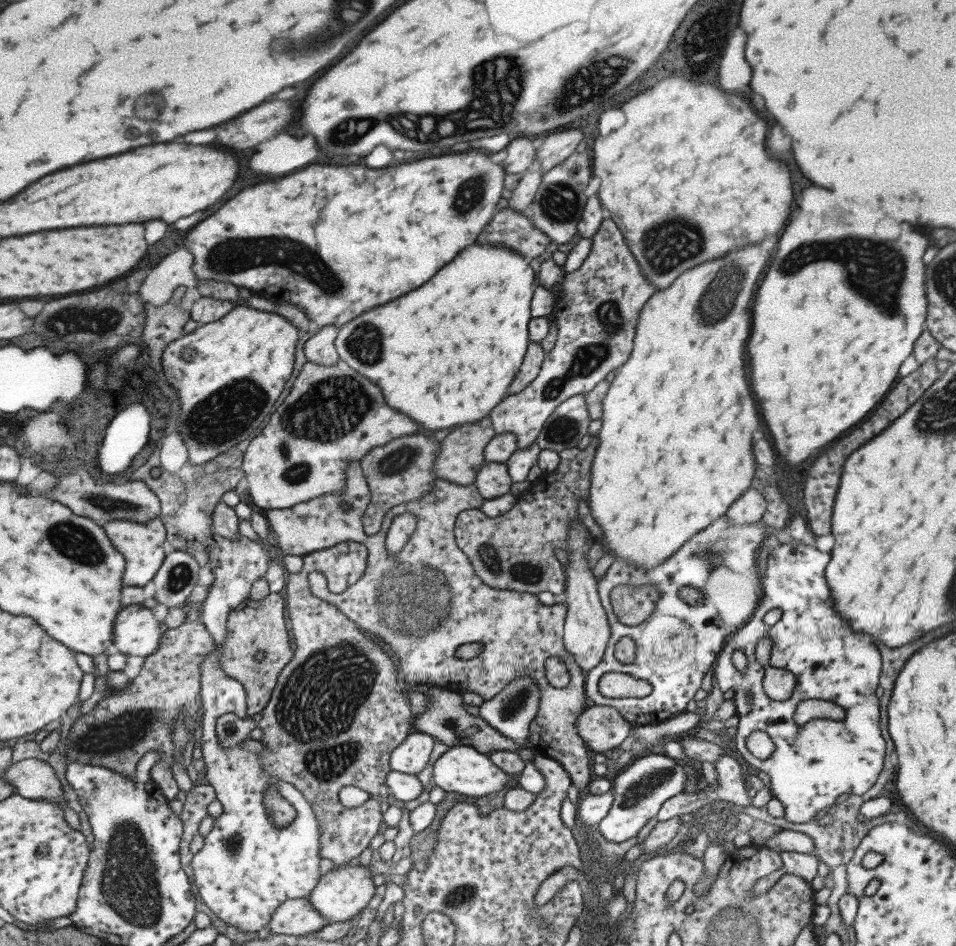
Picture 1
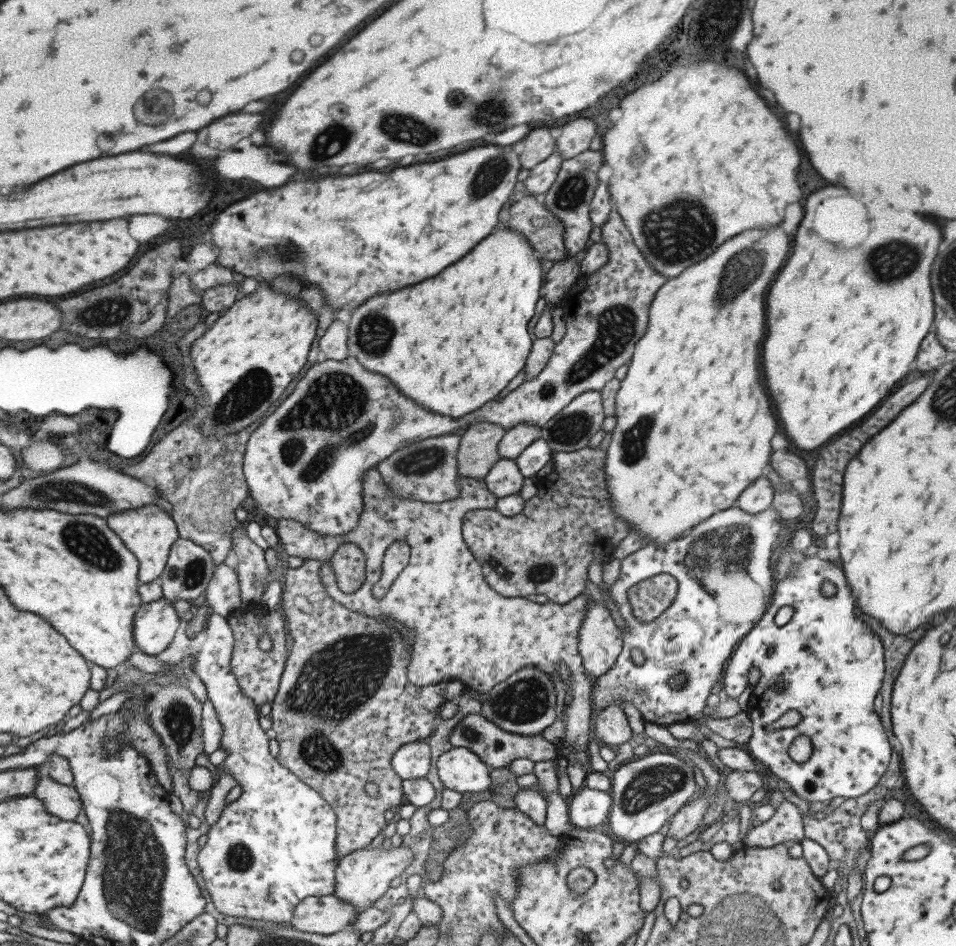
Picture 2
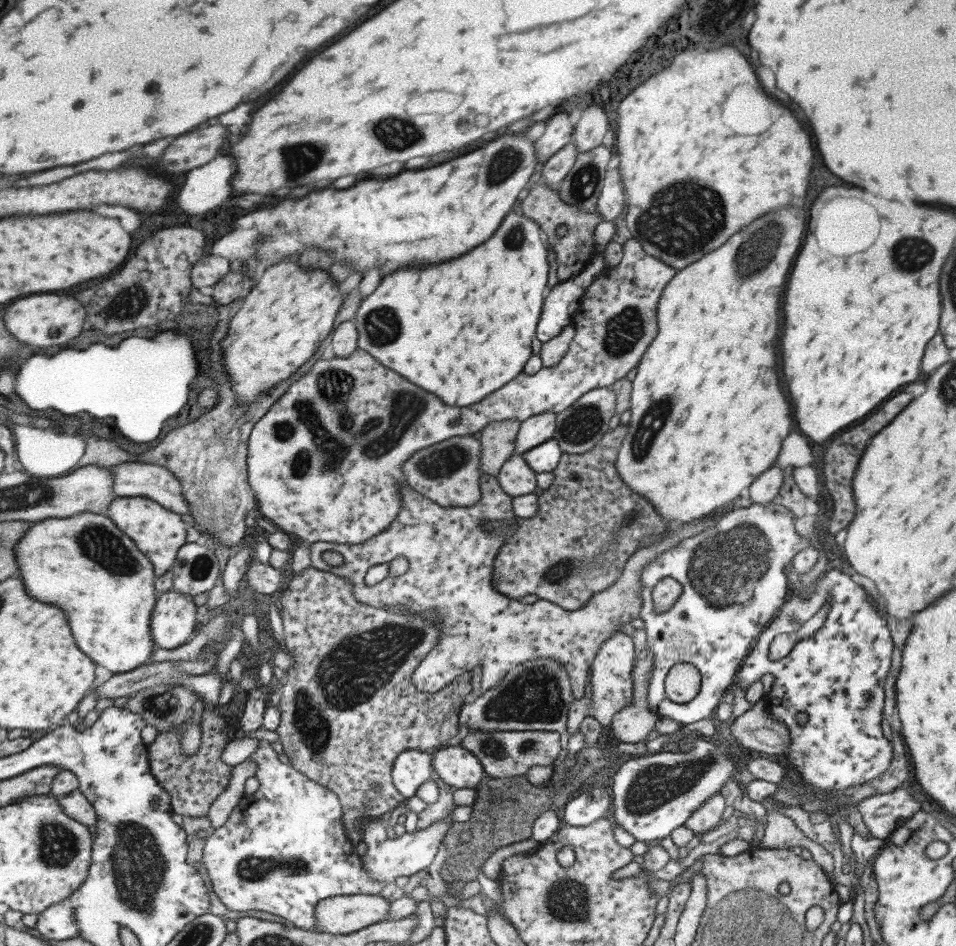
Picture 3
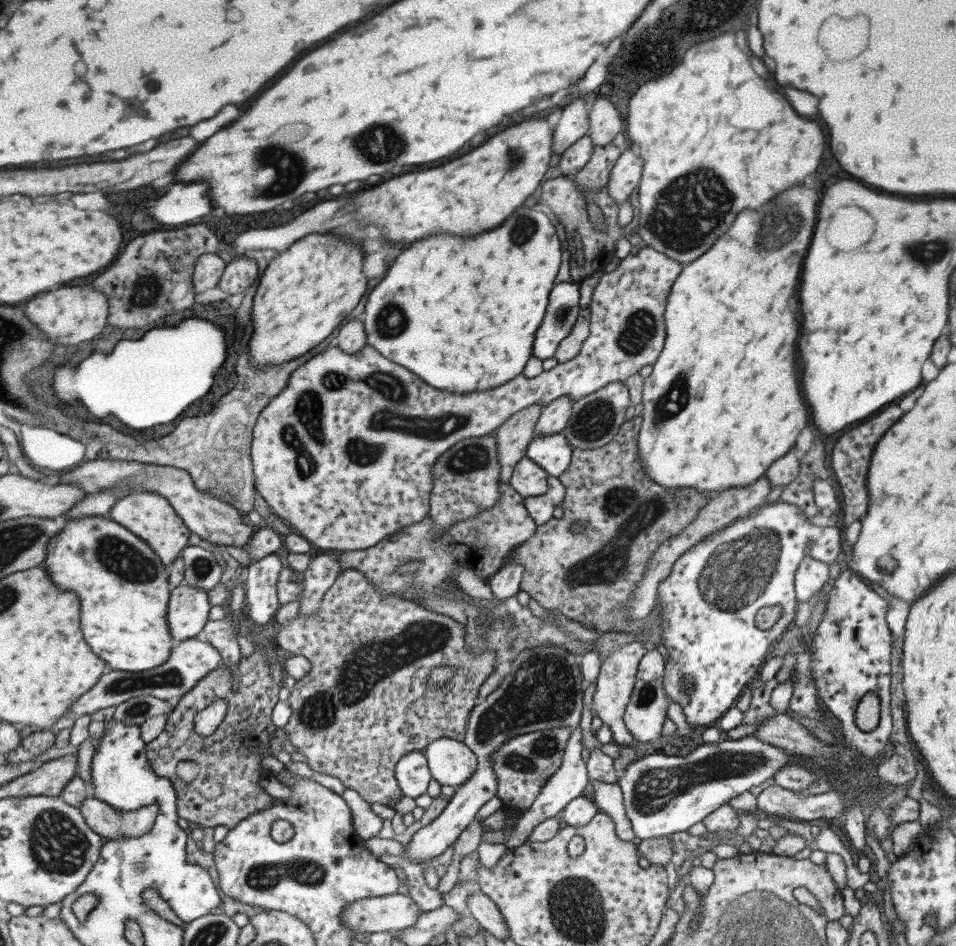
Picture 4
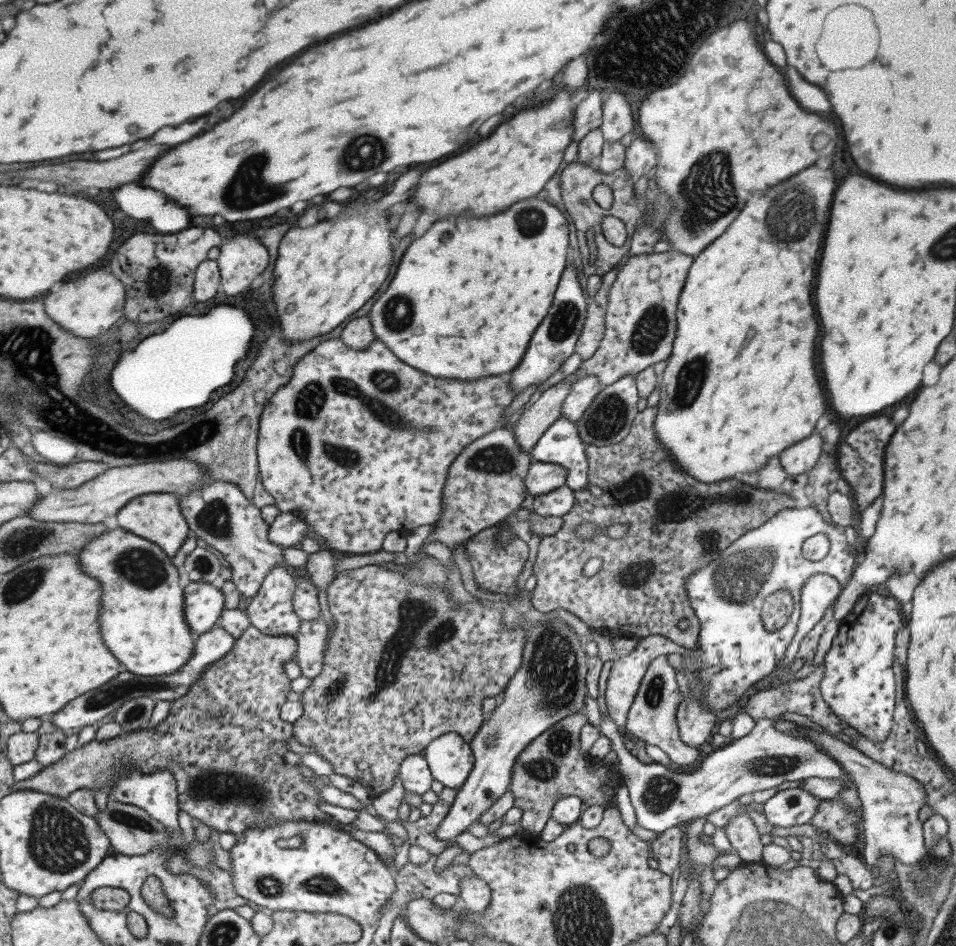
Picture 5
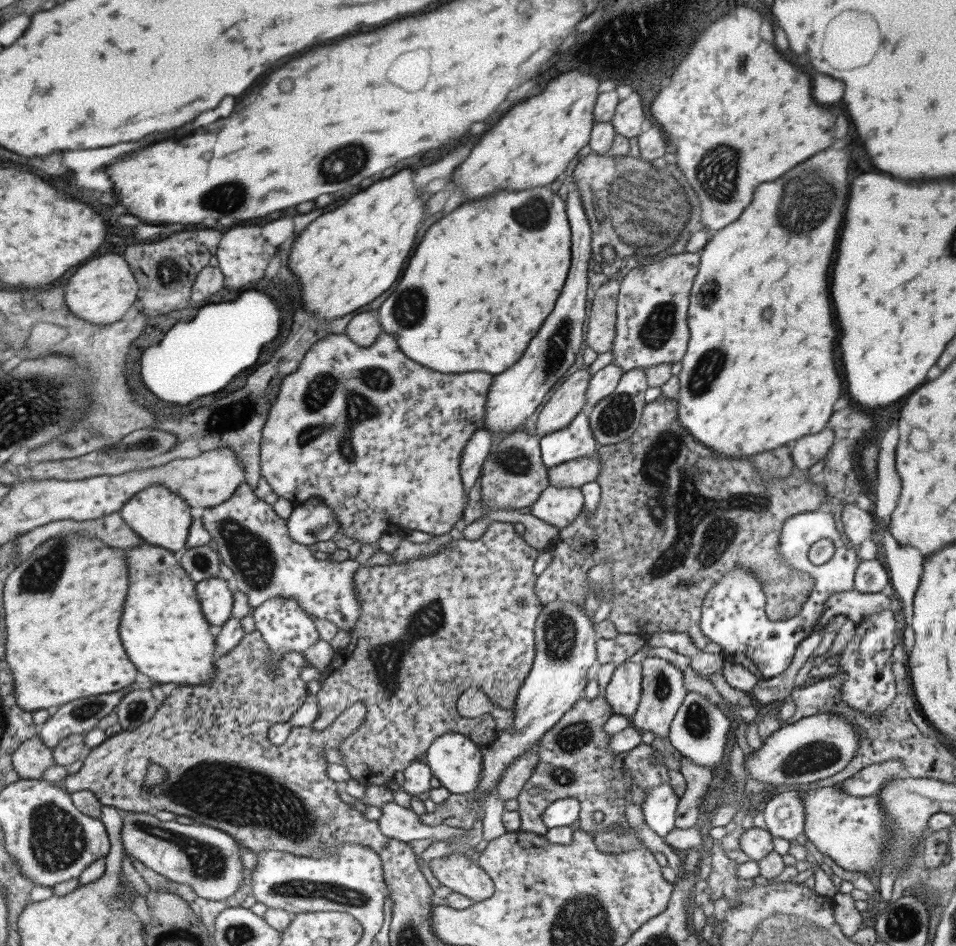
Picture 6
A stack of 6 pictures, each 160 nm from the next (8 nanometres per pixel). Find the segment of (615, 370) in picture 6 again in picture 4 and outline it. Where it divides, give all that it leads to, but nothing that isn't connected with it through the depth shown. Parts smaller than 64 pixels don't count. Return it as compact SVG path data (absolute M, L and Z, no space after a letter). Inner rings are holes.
M560 396L560 398L549 402L539 412L535 421L535 426L533 426L534 436L547 436L561 432L569 418L573 404L575 404L575 401L571 401L568 396Z

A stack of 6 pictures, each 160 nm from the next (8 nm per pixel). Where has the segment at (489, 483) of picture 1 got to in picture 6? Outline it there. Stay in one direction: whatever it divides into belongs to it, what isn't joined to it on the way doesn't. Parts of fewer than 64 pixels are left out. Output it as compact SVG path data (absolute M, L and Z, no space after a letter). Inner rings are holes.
M596 452L585 458L573 460L547 468L548 486L555 488L579 488L585 482L596 479L600 462Z

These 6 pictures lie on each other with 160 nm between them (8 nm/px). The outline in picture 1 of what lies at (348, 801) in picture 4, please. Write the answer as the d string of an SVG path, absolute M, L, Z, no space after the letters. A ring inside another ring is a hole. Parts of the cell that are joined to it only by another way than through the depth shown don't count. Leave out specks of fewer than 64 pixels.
M351 859L342 865L337 865L330 871L320 876L318 884L315 884L313 892L307 896L310 907L316 910L325 920L326 924L343 922L358 916L358 913L367 902L371 900L375 892L371 876L373 870L369 866L357 865L357 859Z

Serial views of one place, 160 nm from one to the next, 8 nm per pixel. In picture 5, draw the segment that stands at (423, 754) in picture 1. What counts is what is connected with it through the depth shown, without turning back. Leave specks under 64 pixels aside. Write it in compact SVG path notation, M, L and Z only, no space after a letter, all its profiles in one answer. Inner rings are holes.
M418 754L407 756L399 764L398 775L407 792L421 795L430 790L432 777L425 760Z

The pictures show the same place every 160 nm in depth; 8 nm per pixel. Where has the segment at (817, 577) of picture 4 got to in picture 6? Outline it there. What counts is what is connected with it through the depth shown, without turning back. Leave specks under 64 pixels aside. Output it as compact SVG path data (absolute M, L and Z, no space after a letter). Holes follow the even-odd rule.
M856 590L831 593L822 604L821 614L815 621L814 630L818 633L837 614L857 624L864 616L880 613L889 608L889 599L879 592L861 594Z

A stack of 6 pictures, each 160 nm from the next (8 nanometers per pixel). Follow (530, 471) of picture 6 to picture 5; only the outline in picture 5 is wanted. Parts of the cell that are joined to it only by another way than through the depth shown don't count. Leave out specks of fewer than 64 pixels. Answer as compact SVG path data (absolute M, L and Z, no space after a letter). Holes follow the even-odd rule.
M502 427L467 444L448 466L442 488L442 509L436 527L429 532L423 545L437 541L452 549L484 528L505 519L511 512L527 504L524 476L533 459L518 447L513 433Z

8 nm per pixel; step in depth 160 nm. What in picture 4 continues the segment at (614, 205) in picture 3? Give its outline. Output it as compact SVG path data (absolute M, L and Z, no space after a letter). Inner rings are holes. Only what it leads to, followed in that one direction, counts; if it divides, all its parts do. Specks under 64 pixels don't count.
M629 147L623 148L614 165L609 171L606 191L615 204L628 200L629 194L638 185L641 174L642 160L637 152Z

